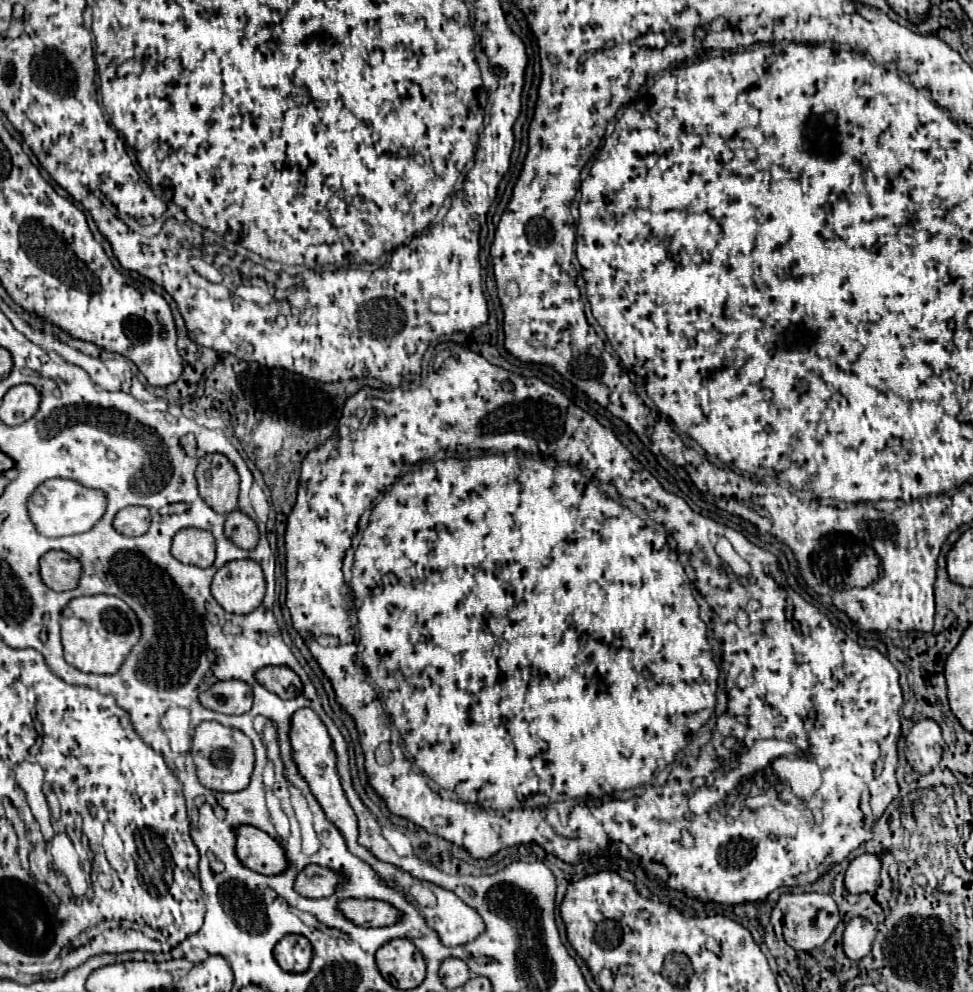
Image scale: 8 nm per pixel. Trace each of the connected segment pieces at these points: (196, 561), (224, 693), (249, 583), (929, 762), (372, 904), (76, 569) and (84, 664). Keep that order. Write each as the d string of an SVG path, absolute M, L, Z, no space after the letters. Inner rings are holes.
M180 529L172 541L172 555L188 565L196 565L208 569L214 565L216 547L210 531L204 529Z
M220 681L200 695L204 707L226 713L244 715L252 709L252 687L244 681Z
M252 559L230 561L216 571L212 581L214 599L236 615L252 613L264 599L266 581L262 567Z
M922 719L914 723L914 727L910 729L906 737L904 755L908 763L914 767L914 771L928 773L938 765L942 749L944 737L940 733L940 725L936 725L936 721L932 719Z
M344 899L340 903L340 909L350 921L360 927L388 927L402 917L394 905L374 899Z
M50 551L40 561L42 581L54 591L76 589L80 583L80 573L80 561L64 551Z
M90 595L72 599L62 611L60 625L64 659L84 673L116 673L132 647L140 641L140 619L120 597L114 595Z

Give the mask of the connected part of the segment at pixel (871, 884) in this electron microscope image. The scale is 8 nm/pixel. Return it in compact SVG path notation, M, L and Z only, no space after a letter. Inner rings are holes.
M864 853L854 861L850 861L844 885L850 893L866 893L876 887L878 875L880 875L880 859L876 855Z

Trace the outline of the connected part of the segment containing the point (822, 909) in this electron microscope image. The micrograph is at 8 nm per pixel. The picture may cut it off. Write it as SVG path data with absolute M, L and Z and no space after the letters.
M786 893L786 895L780 895L772 911L770 923L774 925L776 933L782 933L784 941L790 947L800 951L810 951L826 943L826 939L832 935L832 931L840 923L840 915L838 915L838 907L834 899L826 893L800 893L800 895Z

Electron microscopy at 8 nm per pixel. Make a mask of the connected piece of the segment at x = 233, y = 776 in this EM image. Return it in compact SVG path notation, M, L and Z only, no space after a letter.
M204 721L194 731L192 759L198 769L198 779L204 787L214 791L242 791L248 787L252 777L254 747L240 729L224 727L216 721Z

